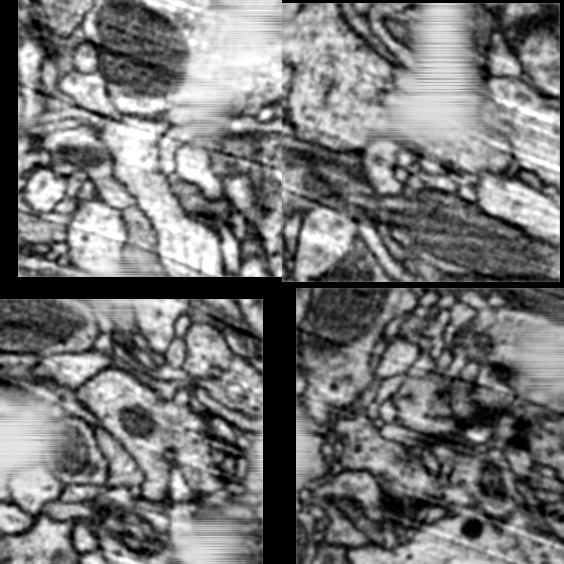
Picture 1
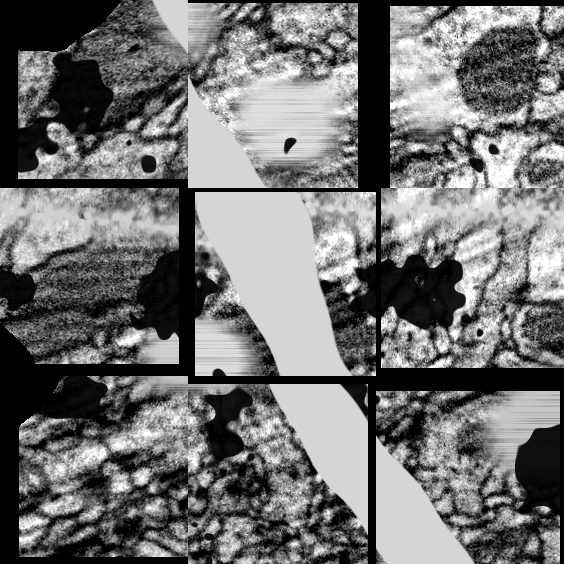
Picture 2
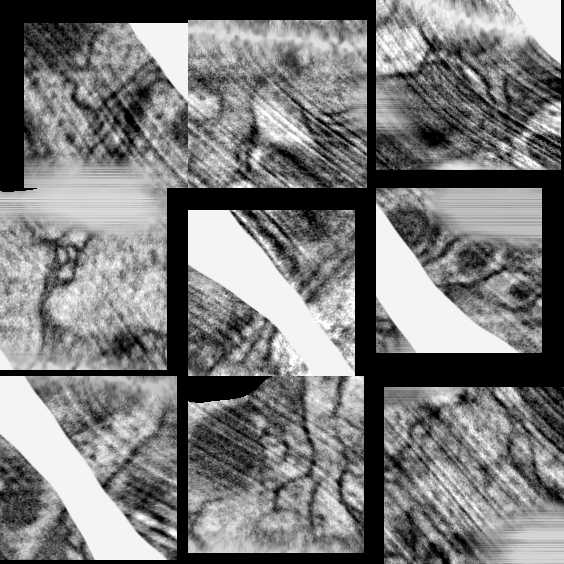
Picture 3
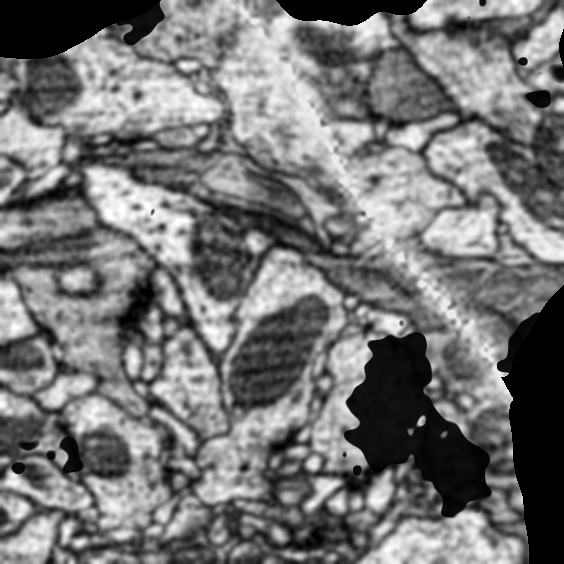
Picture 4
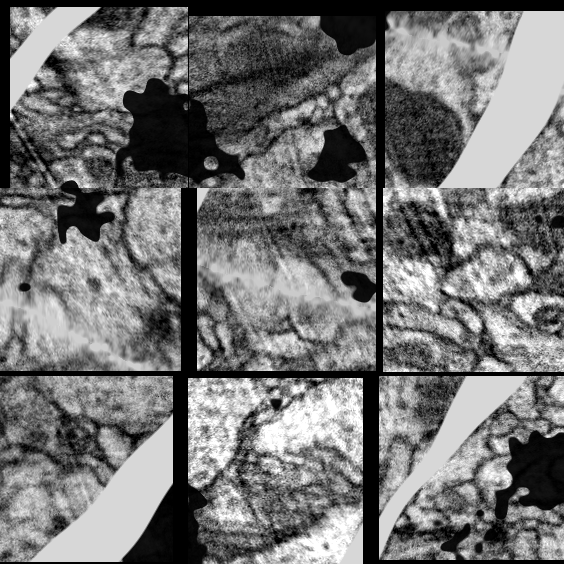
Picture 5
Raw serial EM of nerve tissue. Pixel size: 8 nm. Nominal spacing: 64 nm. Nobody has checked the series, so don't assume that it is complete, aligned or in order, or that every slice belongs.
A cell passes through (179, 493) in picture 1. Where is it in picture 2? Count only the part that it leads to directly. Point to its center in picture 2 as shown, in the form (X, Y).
(445, 507)

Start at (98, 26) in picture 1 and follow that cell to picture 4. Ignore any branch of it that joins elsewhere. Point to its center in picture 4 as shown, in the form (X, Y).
(70, 68)

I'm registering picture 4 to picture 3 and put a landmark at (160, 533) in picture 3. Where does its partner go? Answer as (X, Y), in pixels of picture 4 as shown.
(144, 353)

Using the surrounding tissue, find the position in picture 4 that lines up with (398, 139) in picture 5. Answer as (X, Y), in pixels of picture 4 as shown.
(290, 361)

